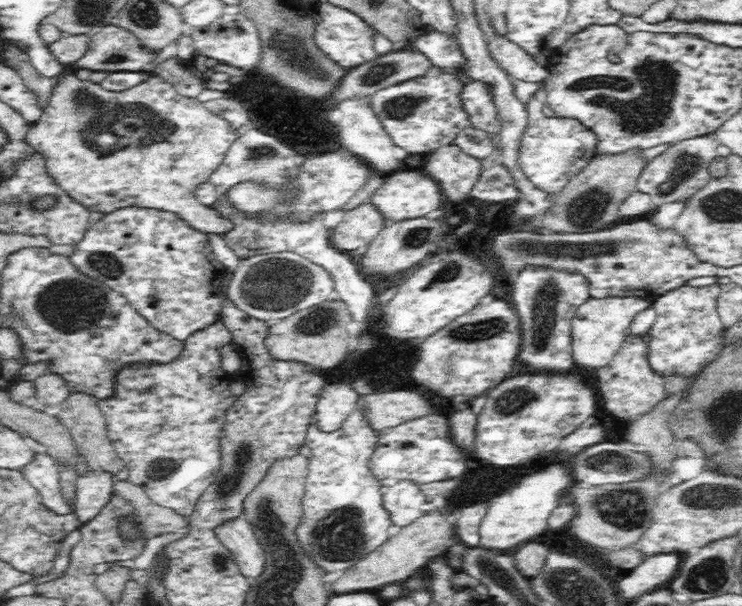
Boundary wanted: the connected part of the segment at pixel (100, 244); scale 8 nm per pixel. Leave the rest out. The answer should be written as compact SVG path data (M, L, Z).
M121 208L90 225L75 248L71 258L78 269L98 280L100 285L122 295L156 330L172 335L176 340L186 340L198 328L206 328L206 325L220 319L221 301L216 294L227 271L215 263L209 236L193 230L174 213Z

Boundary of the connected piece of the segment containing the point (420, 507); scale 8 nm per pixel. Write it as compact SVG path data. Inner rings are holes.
M408 481L382 486L382 507L390 515L394 526L404 528L422 516L428 514L424 510L426 497L418 485Z

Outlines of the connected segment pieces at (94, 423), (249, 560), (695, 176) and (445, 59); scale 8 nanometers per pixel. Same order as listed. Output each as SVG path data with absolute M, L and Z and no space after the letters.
M70 393L62 404L59 421L67 426L71 432L75 445L87 458L91 470L96 471L96 473L108 473L114 476L124 470L124 465L122 465L121 460L118 460L117 452L108 436L106 419L96 402L96 397L82 393Z
M236 516L220 522L213 531L218 542L230 551L243 576L248 579L260 576L264 566L264 551L248 521Z
M714 134L697 136L674 143L668 150L645 163L641 175L637 178L635 190L650 194L656 200L655 208L662 206L664 202L672 202L680 196L689 198L706 184L706 180L711 178L713 161L718 157L716 153L718 146L719 142Z
M425 31L422 36L415 40L411 47L418 53L426 56L433 67L439 69L458 68L465 63L458 45L450 39L436 31Z

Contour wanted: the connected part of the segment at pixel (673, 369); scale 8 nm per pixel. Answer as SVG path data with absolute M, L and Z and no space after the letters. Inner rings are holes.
M714 283L704 288L678 288L662 294L656 299L657 319L647 332L646 358L654 376L680 376L680 378L698 378L704 374L710 364L717 362L718 356L725 350L723 328L716 312L720 285Z

